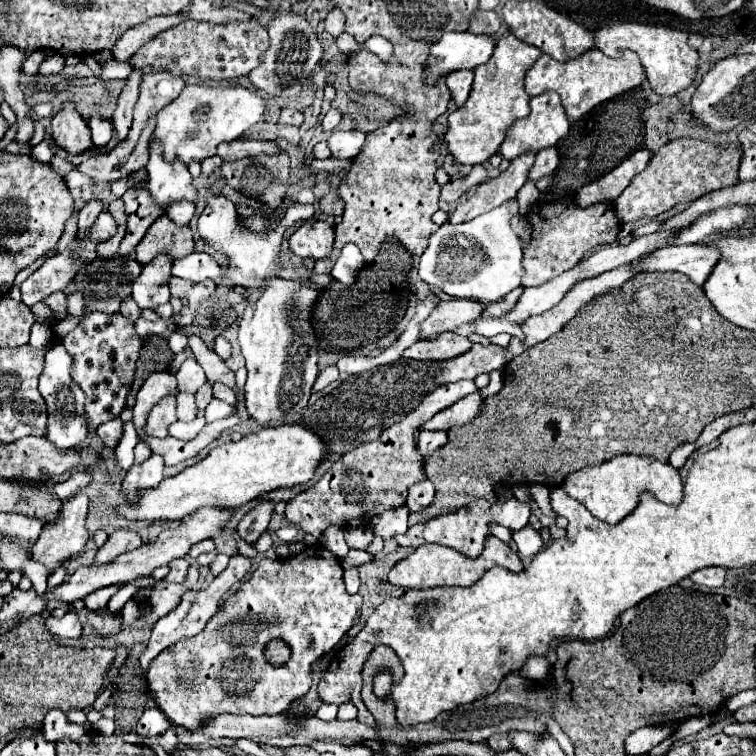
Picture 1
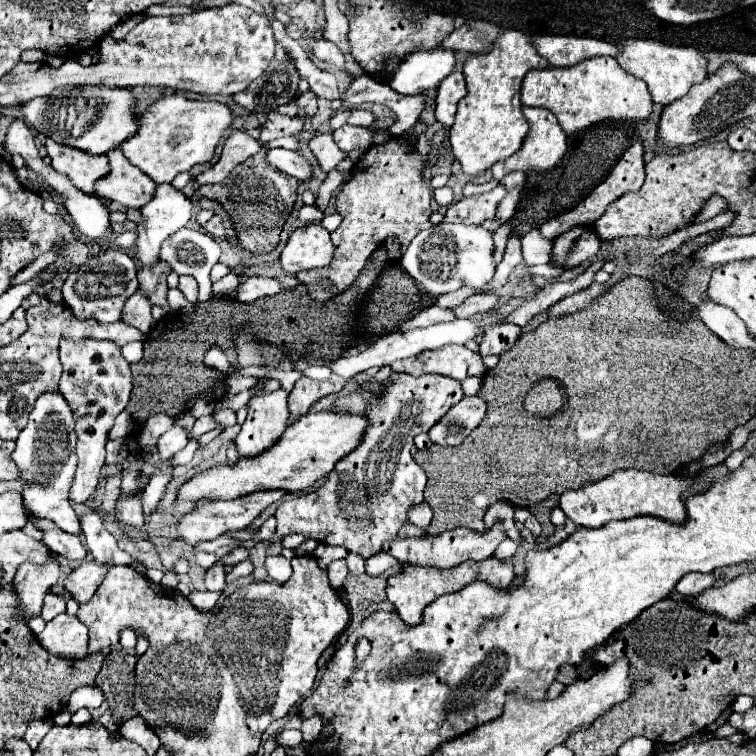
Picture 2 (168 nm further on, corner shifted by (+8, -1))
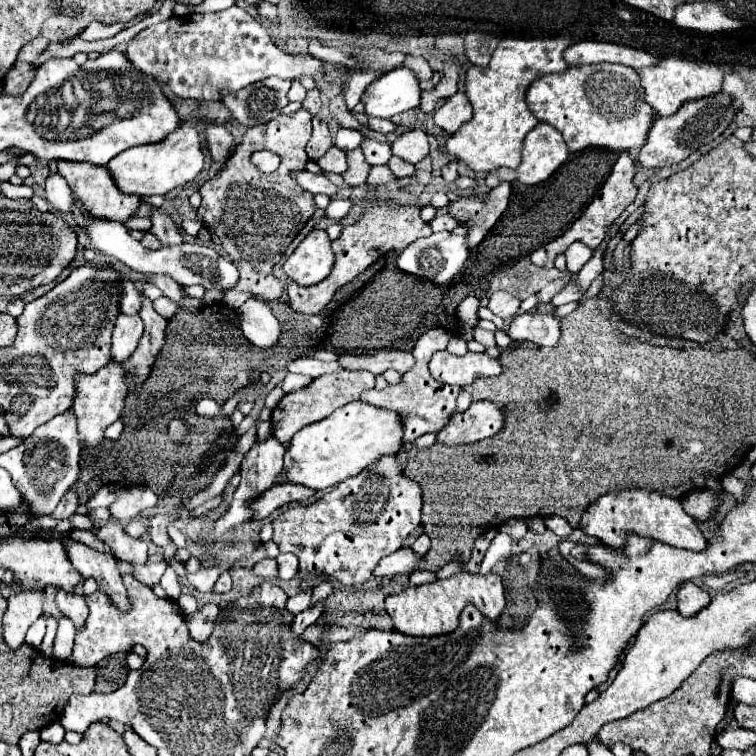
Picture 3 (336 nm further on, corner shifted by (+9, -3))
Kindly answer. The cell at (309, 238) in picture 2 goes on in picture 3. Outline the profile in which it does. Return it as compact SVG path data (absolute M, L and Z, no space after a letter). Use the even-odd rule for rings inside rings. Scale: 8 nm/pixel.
M312 230L288 256L284 262L284 272L302 286L314 286L328 278L332 266L334 254L330 250L330 238L326 230Z

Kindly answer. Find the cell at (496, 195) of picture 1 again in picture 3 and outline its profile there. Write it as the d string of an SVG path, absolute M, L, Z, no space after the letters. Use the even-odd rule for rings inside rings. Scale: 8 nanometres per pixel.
M446 214L446 216L436 216L431 222L430 226L433 232L452 231L460 226L460 220L456 220L454 216Z

